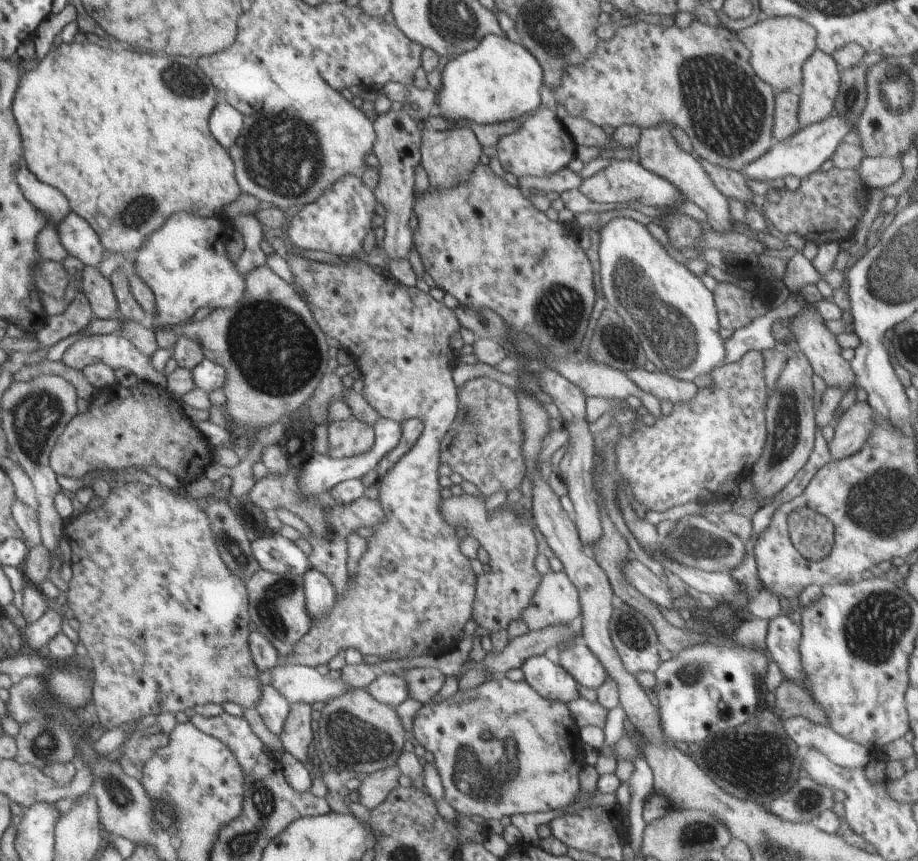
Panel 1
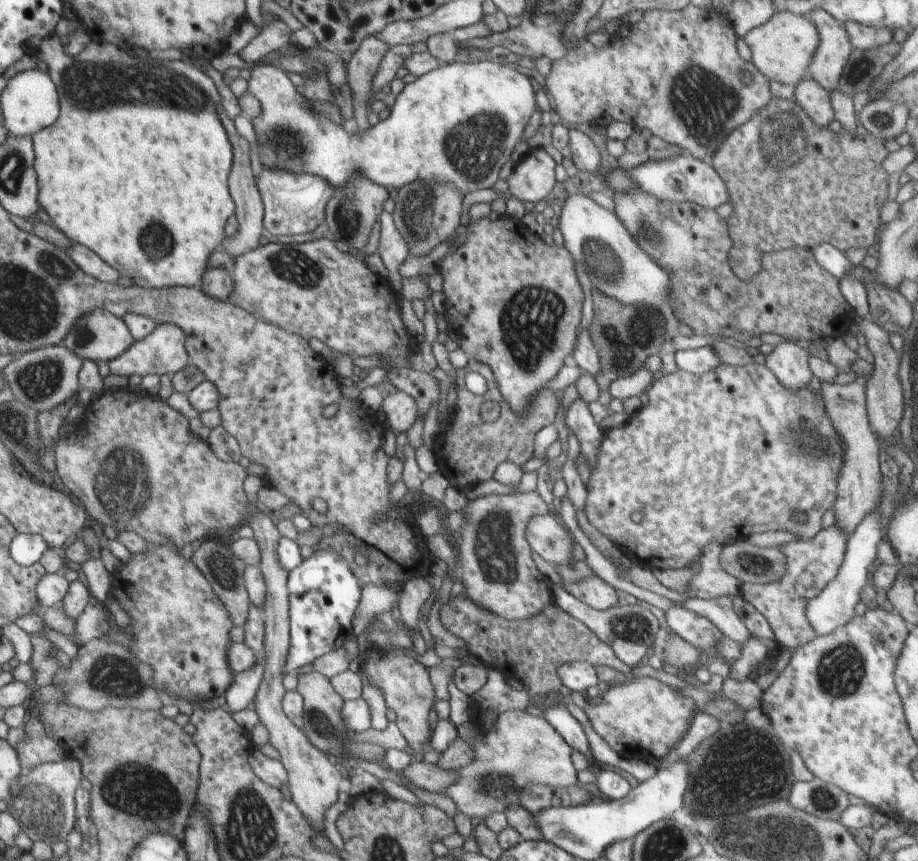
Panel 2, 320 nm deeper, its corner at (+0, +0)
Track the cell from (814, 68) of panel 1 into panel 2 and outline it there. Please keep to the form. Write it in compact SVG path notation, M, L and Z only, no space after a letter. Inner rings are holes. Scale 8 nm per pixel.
M815 7L809 18L818 29L820 44L811 60L808 76L832 92L838 88L840 76L854 48L845 25L834 15Z

